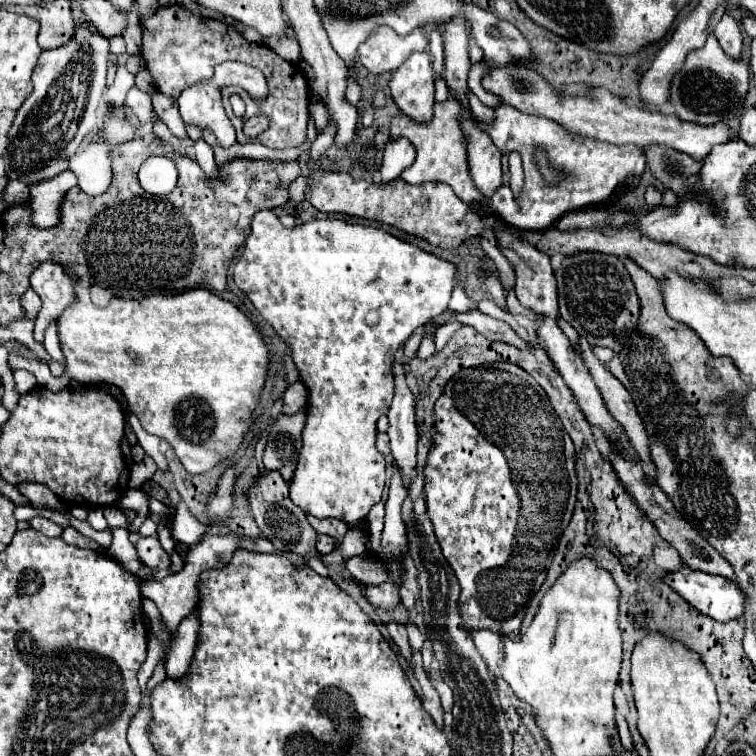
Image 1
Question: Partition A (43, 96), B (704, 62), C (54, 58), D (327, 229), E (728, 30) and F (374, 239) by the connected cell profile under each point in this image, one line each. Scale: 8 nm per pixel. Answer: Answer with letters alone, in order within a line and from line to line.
A C
B
D F
E

